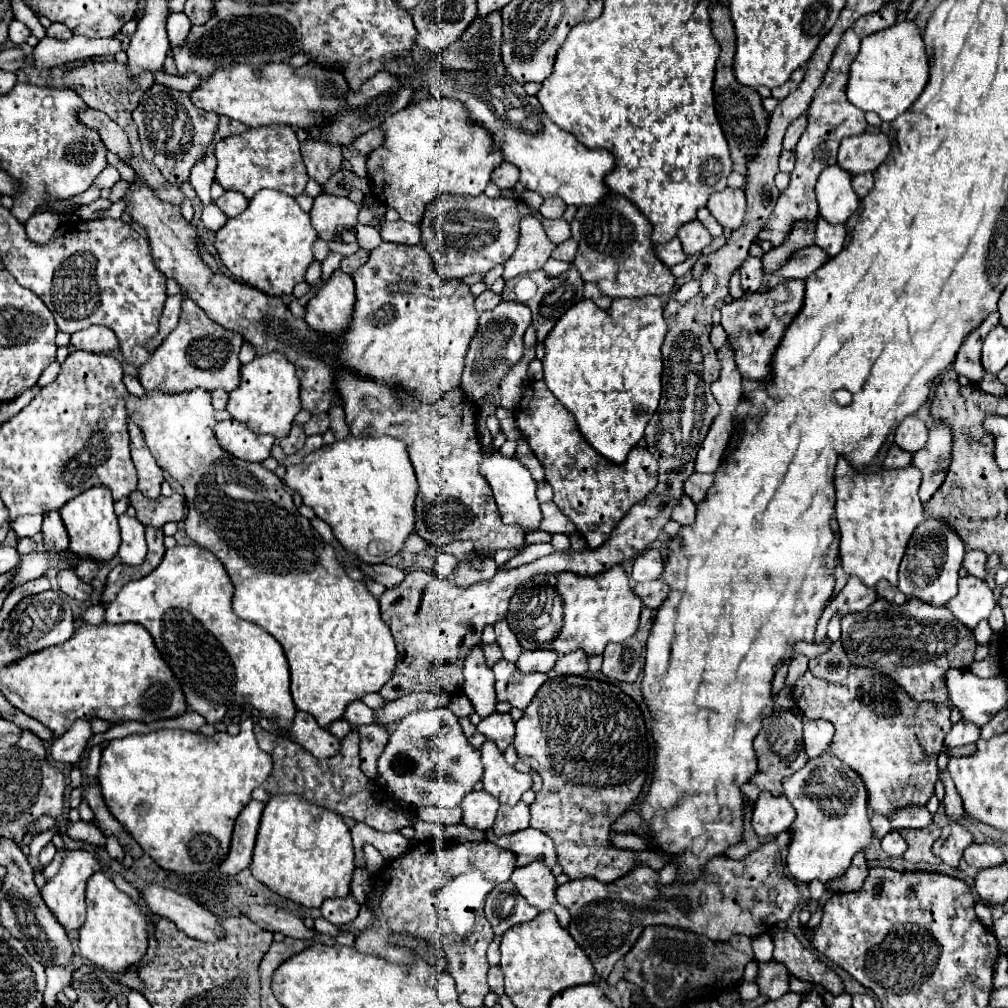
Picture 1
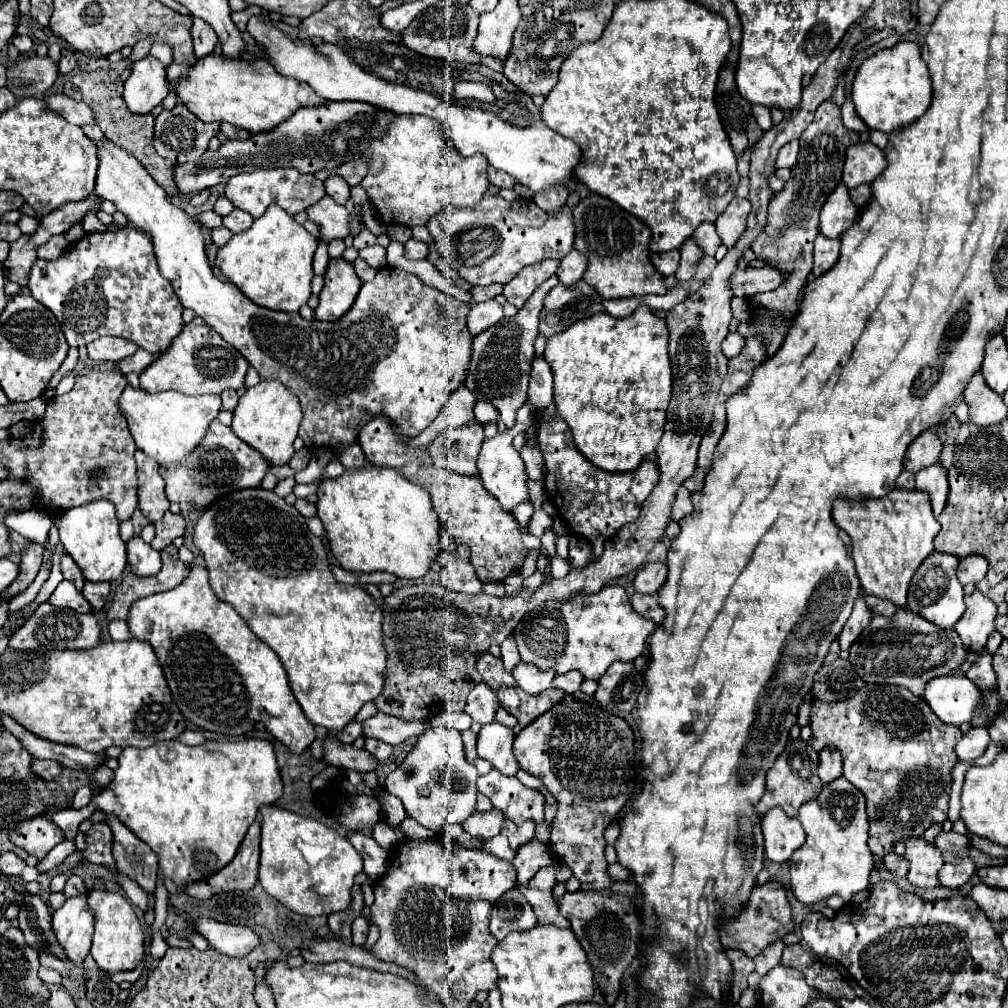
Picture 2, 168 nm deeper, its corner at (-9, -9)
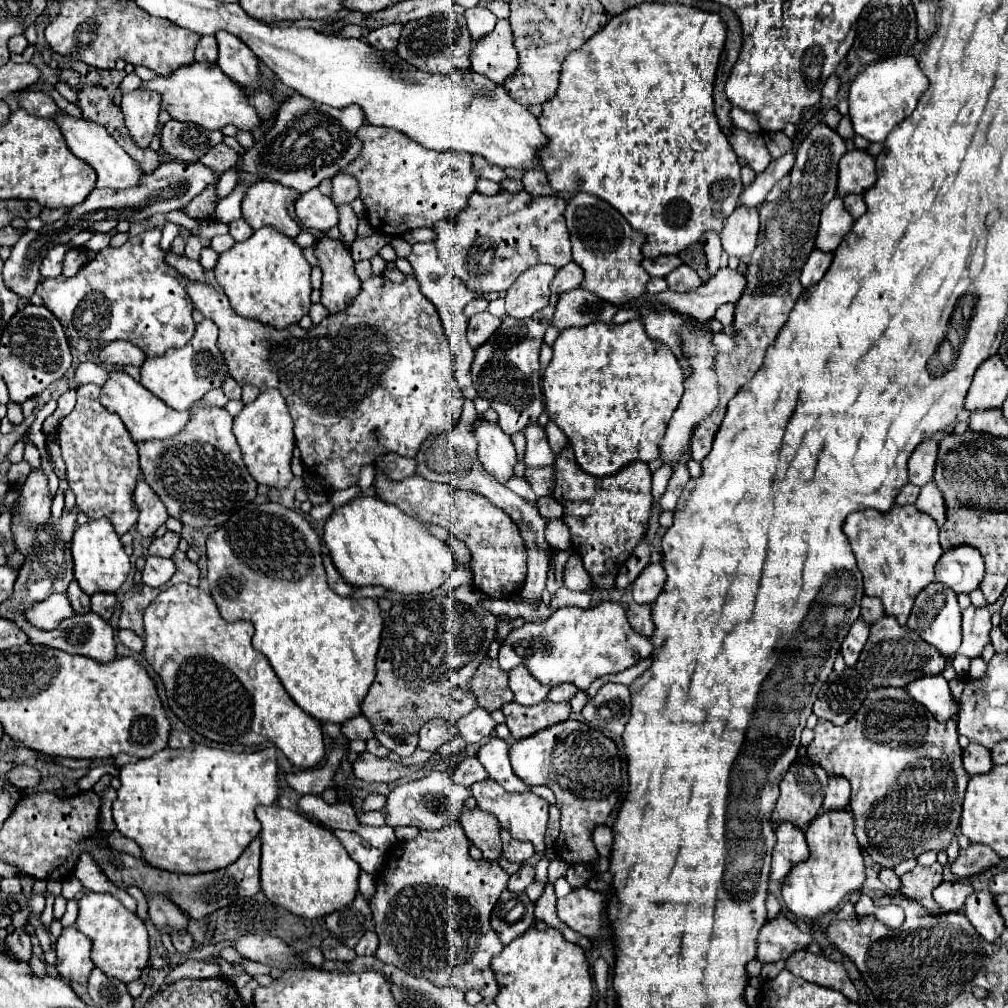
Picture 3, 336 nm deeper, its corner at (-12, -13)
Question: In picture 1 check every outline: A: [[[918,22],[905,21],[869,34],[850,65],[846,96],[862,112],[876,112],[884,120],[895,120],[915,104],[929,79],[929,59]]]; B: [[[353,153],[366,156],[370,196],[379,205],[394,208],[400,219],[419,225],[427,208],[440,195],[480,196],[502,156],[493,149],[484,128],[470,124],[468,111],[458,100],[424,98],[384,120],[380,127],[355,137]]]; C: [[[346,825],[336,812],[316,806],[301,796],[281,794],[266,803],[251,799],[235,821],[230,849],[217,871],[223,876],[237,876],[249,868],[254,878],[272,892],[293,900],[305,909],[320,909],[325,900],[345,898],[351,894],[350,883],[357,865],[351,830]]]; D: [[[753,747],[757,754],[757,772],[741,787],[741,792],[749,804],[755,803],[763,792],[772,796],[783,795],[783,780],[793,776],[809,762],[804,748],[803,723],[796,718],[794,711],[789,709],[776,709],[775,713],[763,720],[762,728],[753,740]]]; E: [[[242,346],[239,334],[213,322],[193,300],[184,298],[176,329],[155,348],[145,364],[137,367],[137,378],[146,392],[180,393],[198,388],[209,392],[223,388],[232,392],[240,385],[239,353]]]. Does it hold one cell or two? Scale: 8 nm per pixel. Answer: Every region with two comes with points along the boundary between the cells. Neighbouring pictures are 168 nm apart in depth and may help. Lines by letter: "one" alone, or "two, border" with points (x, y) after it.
A: one
B: two, border (380, 127), (383, 133), (383, 140), (366, 156)
C: two, border (265, 803), (255, 833), (249, 867)
D: one
E: one

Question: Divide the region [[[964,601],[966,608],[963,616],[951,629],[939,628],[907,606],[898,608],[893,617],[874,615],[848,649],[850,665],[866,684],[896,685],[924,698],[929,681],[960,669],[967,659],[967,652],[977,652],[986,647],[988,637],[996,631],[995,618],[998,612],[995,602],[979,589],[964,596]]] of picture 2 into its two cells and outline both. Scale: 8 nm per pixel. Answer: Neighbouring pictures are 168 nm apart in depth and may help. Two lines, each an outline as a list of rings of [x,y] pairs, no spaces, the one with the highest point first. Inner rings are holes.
[[[979,589],[964,596],[964,601],[965,611],[954,629],[961,637],[965,649],[977,652],[986,647],[988,637],[996,631],[997,604]]]
[[[905,606],[898,608],[893,617],[874,615],[848,652],[850,665],[866,684],[896,685],[924,698],[929,681],[960,669],[968,649],[954,628],[939,628]]]

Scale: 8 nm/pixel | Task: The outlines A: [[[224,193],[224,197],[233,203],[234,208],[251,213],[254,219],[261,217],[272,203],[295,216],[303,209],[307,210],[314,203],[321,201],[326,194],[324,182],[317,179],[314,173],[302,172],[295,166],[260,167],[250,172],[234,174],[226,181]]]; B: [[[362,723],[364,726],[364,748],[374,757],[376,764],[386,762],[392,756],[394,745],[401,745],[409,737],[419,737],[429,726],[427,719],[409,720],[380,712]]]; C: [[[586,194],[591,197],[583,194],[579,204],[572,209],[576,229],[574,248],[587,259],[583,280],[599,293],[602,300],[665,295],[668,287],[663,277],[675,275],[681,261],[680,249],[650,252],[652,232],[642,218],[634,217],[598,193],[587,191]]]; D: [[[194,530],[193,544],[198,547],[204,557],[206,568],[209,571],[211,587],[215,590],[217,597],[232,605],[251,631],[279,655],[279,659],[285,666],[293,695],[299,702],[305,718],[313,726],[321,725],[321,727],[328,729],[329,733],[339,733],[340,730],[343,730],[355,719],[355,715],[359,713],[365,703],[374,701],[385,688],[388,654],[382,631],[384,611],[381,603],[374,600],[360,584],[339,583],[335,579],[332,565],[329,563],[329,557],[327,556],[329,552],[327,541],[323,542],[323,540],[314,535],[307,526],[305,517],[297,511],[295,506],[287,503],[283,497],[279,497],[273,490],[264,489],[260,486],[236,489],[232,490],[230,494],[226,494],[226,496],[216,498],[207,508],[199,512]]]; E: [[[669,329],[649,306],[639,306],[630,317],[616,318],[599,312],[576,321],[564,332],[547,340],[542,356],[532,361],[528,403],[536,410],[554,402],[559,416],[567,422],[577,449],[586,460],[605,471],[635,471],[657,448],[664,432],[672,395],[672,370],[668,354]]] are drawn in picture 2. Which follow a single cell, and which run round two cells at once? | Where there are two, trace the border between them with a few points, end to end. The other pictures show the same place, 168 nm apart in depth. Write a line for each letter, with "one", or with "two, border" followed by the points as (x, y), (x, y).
A: one
B: two, border (364, 737), (372, 736), (393, 745)
C: two, border (650, 252), (651, 263), (663, 276)
D: one
E: two, border (543, 356), (552, 373), (553, 401)

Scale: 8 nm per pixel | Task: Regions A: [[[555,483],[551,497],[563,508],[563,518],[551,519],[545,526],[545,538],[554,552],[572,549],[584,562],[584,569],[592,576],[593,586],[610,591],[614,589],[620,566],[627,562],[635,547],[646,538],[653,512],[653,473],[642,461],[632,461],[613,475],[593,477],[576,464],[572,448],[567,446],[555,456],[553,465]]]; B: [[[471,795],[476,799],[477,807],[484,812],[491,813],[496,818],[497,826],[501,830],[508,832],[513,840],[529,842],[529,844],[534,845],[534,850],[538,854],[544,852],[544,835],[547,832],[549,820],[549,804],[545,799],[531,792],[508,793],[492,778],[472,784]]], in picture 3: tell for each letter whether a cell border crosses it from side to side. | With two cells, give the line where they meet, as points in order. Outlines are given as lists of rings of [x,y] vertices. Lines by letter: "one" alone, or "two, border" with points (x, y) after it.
A: two, border (563, 518), (569, 531), (571, 548)
B: one

